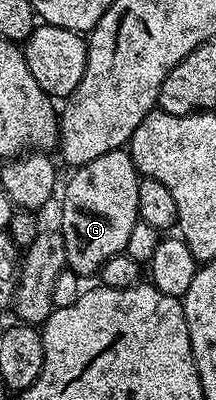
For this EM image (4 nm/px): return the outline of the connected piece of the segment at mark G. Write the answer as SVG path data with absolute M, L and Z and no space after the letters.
M127 149L101 153L101 157L93 157L93 161L74 168L70 174L71 180L63 187L64 216L59 229L65 241L67 266L80 277L94 276L105 261L127 250L129 233L140 222L137 189L141 176Z

